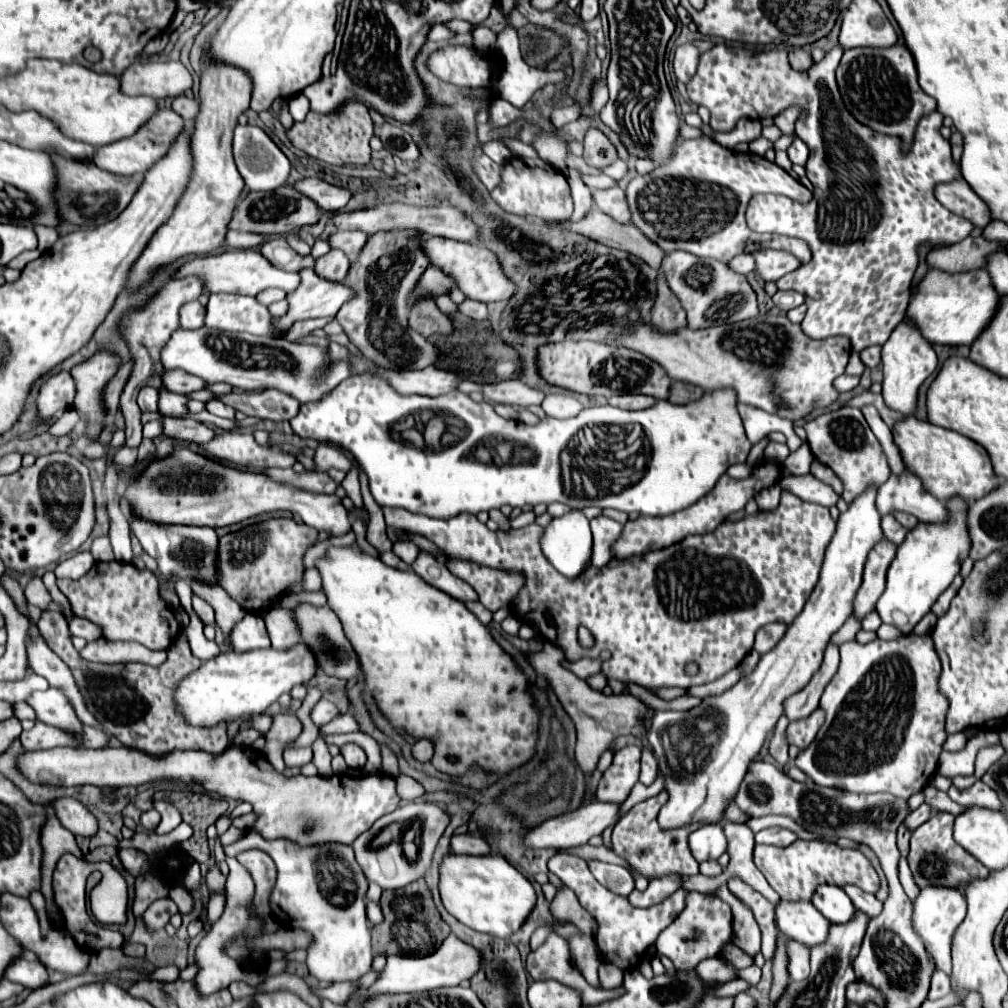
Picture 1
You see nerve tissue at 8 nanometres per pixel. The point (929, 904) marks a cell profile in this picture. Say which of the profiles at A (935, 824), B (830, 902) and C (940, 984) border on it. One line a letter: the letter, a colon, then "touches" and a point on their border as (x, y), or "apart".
A: touches (940, 886)
B: apart
C: touches (943, 971)

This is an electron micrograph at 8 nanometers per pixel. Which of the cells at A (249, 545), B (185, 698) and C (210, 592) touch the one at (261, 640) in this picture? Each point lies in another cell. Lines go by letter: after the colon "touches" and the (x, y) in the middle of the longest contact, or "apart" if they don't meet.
A: touches (254, 614)
B: touches (249, 650)
C: touches (233, 629)

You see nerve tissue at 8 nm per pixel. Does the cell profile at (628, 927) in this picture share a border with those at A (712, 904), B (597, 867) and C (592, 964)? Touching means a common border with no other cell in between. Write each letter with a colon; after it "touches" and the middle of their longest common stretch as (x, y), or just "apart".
A: touches (674, 920)
B: touches (603, 884)
C: touches (598, 949)

